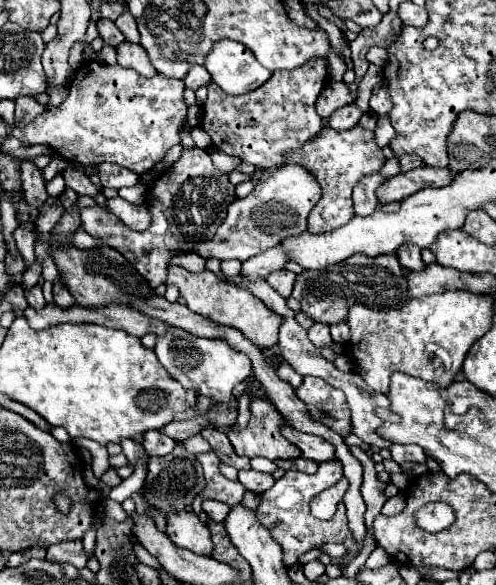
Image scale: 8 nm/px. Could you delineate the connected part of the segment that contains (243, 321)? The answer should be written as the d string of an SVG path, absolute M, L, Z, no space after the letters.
M170 267L166 283L174 283L180 289L182 301L194 313L200 313L200 315L204 315L204 317L208 317L220 325L228 325L228 327L242 331L242 335L248 341L252 341L256 347L268 349L268 347L278 343L278 327L282 325L282 317L278 317L274 311L270 311L266 305L262 305L262 301L254 299L252 293L246 293L246 289L222 281L212 271L190 273L182 267Z

